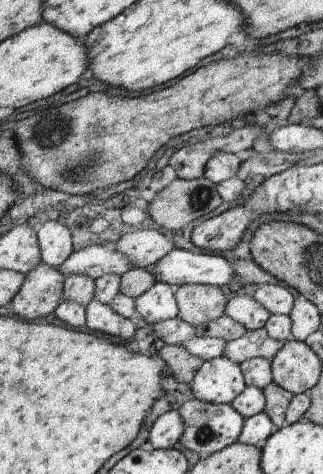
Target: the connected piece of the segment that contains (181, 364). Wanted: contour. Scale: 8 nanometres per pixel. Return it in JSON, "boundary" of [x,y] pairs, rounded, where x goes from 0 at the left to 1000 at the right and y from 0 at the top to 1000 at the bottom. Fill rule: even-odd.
{"boundary":[[[511,726],[489,741],[492,753],[511,764],[533,793],[570,810],[585,810],[601,787],[628,766],[622,755],[594,751],[573,734],[542,726]]]}

